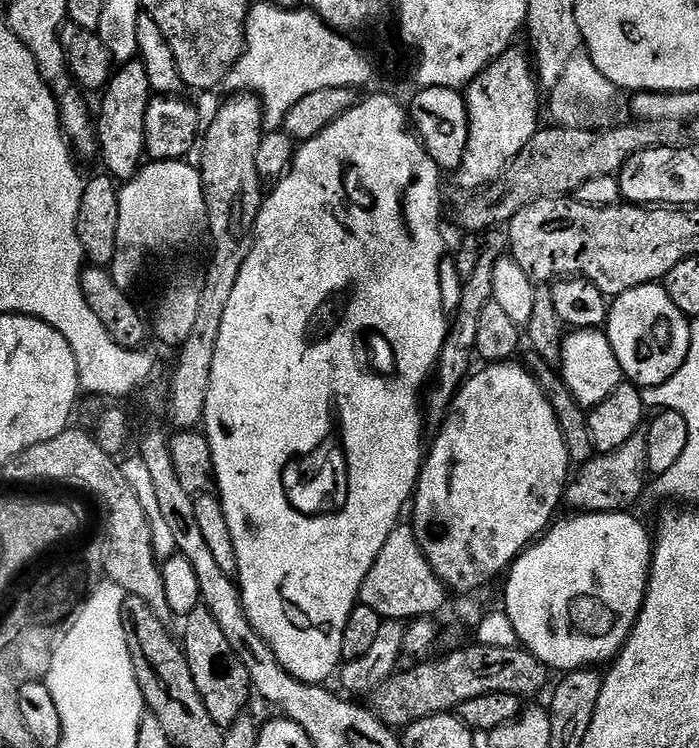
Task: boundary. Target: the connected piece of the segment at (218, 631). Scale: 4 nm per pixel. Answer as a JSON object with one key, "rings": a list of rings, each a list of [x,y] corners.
{"rings":[[[196,608],[186,618],[186,624],[188,626],[182,635],[182,644],[194,674],[194,686],[198,686],[198,694],[202,694],[202,702],[206,702],[206,710],[216,725],[225,730],[232,728],[249,711],[248,699],[254,696],[250,674],[234,654],[222,626],[218,625],[208,608]]]}

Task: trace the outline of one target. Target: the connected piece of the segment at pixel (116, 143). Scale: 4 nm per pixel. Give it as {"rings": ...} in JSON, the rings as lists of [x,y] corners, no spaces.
{"rings":[[[139,58],[128,64],[119,65],[112,73],[107,88],[103,89],[104,101],[98,108],[98,156],[104,159],[107,175],[117,182],[133,180],[146,160],[146,110],[154,93],[150,86],[150,78],[146,78],[146,66]]]}

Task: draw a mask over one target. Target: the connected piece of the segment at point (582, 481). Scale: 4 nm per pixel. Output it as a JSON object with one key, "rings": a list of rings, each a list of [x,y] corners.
{"rings":[[[641,430],[613,452],[597,454],[579,469],[580,472],[571,477],[566,489],[566,504],[577,513],[585,512],[626,512],[635,509],[640,495],[644,492],[644,479],[649,479],[648,463],[646,462],[647,431]]]}

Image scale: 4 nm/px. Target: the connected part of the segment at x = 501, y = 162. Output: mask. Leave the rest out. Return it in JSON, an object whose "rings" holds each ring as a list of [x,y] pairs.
{"rings":[[[504,52],[480,76],[468,83],[468,156],[454,173],[456,184],[467,194],[476,194],[493,185],[522,154],[524,147],[541,127],[540,95],[533,61],[529,53]]]}

